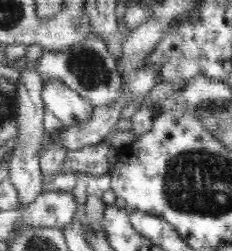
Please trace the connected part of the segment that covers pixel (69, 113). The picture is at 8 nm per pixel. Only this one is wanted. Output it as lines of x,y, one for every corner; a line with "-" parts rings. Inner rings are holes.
57,79
44,83
42,98
45,107
53,112
65,128
89,119
95,109
88,99

